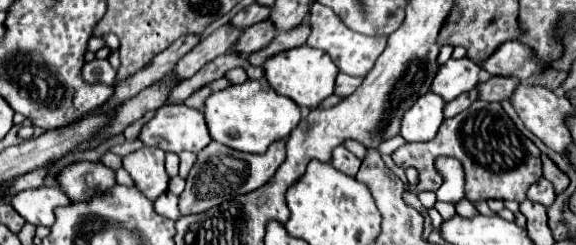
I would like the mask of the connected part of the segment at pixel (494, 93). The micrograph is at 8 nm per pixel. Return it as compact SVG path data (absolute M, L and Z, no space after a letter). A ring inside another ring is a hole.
M489 77L487 81L481 81L477 85L479 99L483 99L483 101L509 99L509 95L515 91L517 85L519 85L519 81L513 77Z

